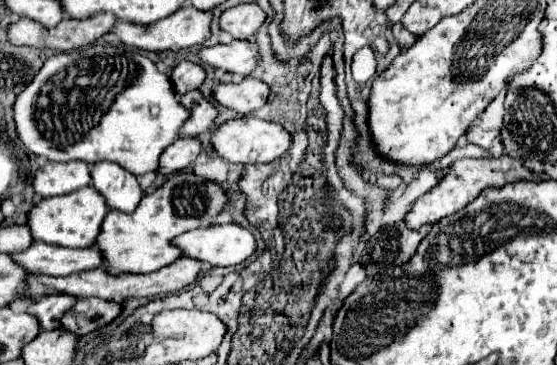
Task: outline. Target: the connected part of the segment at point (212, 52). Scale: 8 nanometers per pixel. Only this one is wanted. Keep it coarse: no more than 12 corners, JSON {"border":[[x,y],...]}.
{"border":[[236,39],[200,51],[202,61],[230,73],[256,69],[256,41]]}

